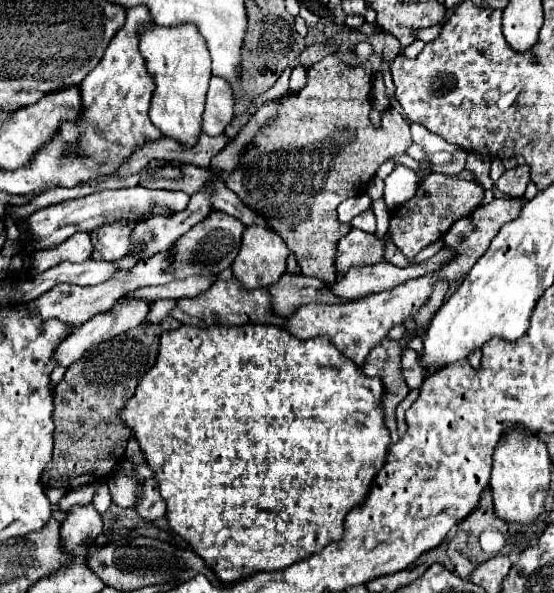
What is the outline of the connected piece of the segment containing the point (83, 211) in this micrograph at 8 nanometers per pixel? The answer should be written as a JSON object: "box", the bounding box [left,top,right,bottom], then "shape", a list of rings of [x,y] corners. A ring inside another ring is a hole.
{"box":[27,186,189,250],"shape":[[[135,186],[135,188],[121,188],[121,190],[103,190],[79,200],[67,200],[55,206],[47,206],[39,212],[35,212],[27,224],[29,224],[29,236],[33,238],[35,250],[43,250],[43,248],[53,248],[61,242],[65,242],[69,236],[73,236],[75,232],[89,232],[91,228],[97,228],[99,224],[105,222],[115,222],[119,218],[129,218],[129,216],[139,216],[139,214],[147,214],[147,210],[151,208],[151,202],[163,204],[173,208],[175,212],[183,210],[187,206],[189,198],[173,198],[171,190],[147,190],[143,186]]]}

